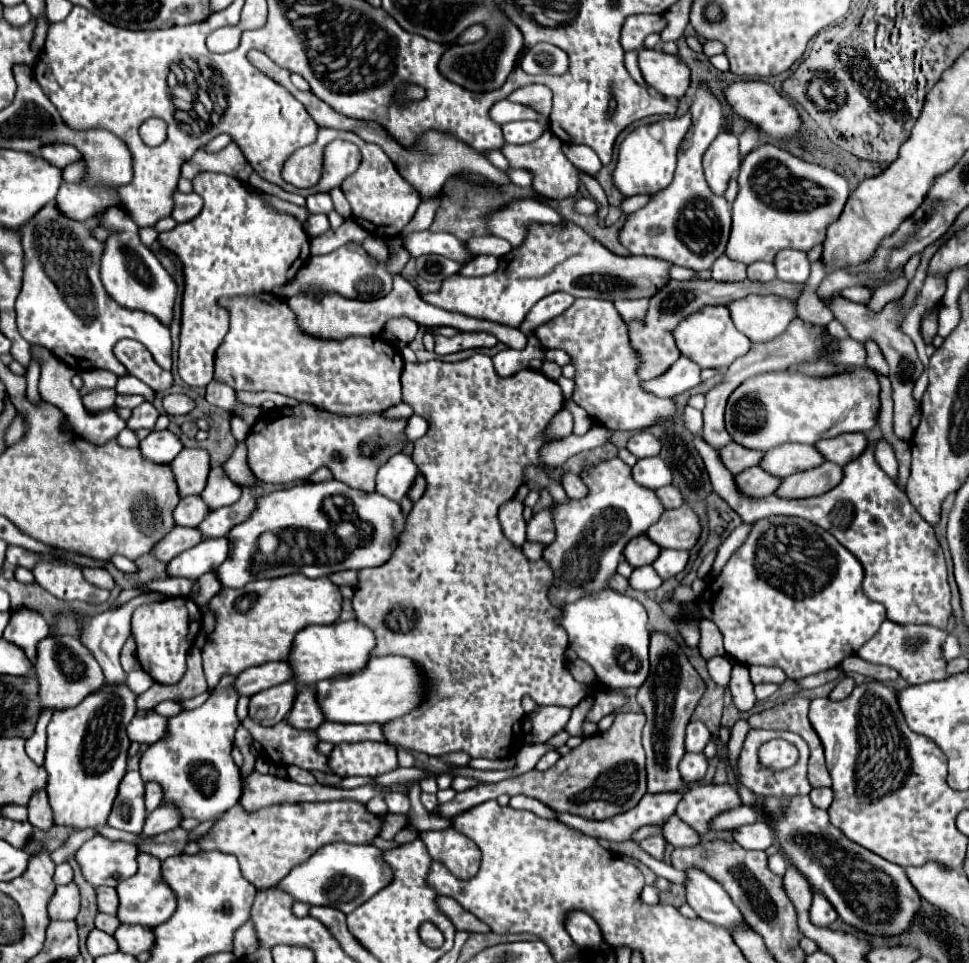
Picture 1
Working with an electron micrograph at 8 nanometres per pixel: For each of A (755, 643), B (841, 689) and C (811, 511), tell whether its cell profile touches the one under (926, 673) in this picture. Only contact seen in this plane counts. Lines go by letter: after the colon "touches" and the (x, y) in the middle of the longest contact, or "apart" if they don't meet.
A: touches (871, 638)
B: apart
C: touches (921, 625)

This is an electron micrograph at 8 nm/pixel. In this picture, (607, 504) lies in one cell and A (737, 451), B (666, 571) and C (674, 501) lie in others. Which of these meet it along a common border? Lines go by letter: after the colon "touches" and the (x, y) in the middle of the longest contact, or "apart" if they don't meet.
A: apart
B: apart
C: touches (659, 500)

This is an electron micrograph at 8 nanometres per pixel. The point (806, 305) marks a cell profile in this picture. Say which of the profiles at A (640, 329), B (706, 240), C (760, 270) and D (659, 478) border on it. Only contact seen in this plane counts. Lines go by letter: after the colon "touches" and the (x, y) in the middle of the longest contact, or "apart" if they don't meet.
A: touches (801, 292)
B: apart
C: apart
D: apart

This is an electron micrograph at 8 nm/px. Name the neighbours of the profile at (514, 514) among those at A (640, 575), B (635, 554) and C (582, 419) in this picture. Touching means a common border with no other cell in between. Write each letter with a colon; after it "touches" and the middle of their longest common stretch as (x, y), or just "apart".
A: apart
B: apart
C: apart

